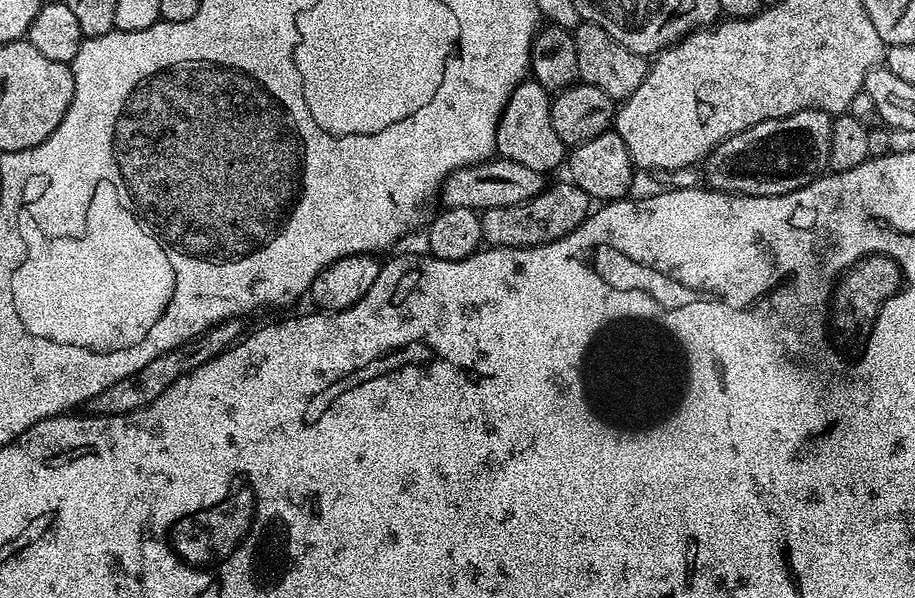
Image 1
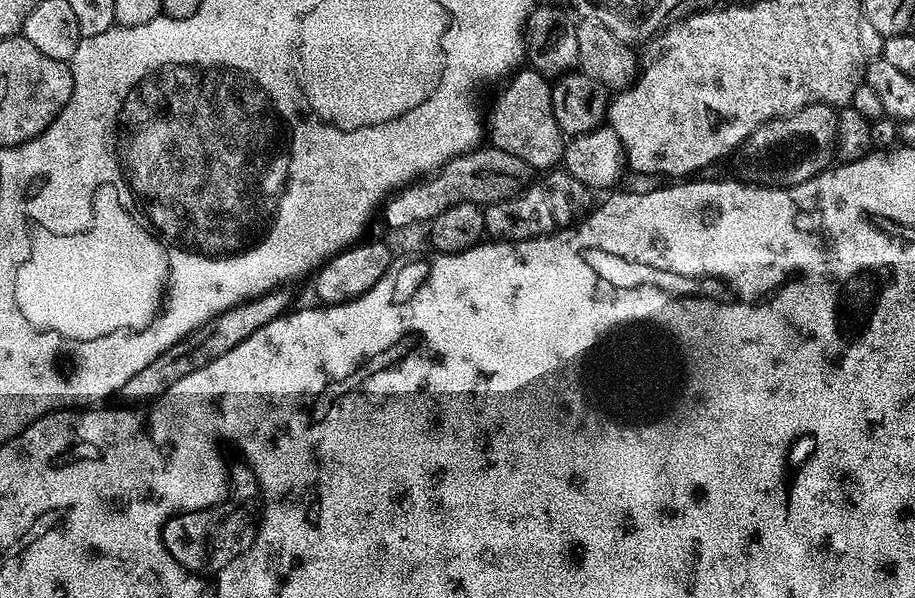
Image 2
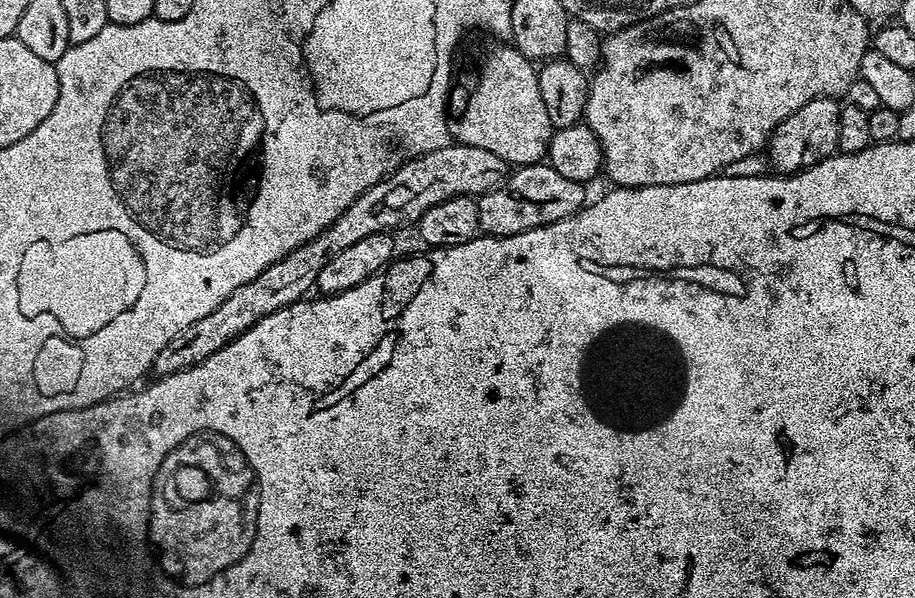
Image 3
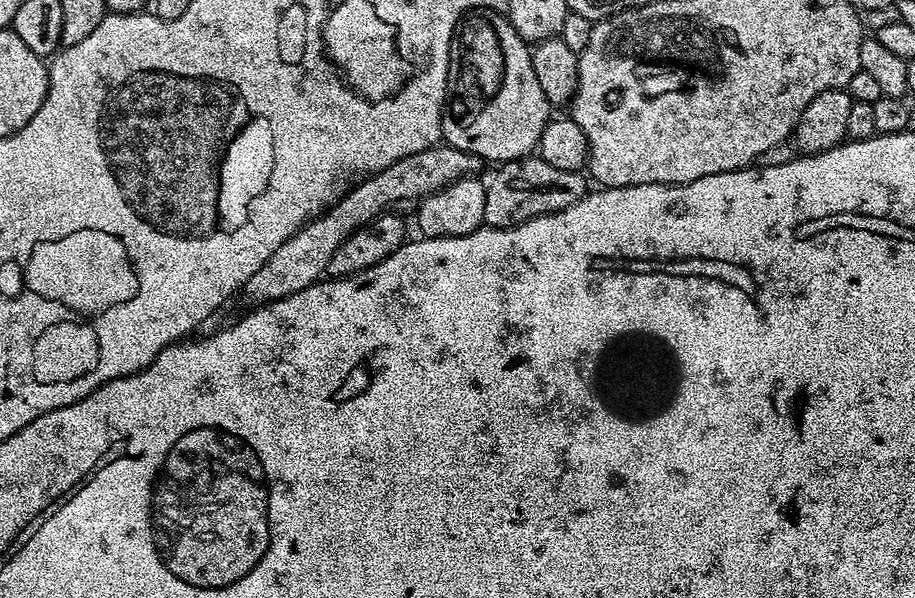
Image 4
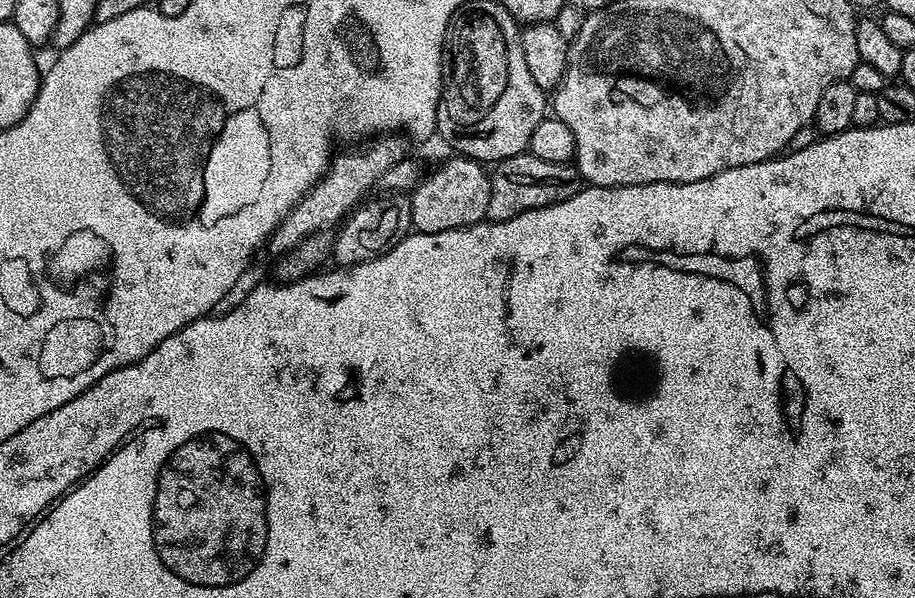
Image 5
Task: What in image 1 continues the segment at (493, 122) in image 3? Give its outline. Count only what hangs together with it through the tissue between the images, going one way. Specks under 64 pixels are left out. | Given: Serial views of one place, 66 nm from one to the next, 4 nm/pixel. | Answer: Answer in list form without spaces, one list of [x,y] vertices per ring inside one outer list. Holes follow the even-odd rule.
[[[525,79],[524,83],[513,90],[504,113],[500,115],[496,152],[503,159],[522,162],[522,166],[530,166],[530,170],[545,174],[551,174],[559,164],[561,167],[566,160],[566,147],[559,140],[551,122],[551,106],[550,93],[536,79]]]

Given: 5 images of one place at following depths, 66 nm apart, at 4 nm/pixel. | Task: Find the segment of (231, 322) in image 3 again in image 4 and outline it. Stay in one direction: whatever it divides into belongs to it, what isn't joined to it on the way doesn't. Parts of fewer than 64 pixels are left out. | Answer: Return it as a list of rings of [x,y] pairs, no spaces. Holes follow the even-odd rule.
[[[433,146],[410,154],[406,158],[394,161],[381,172],[373,172],[361,179],[357,186],[348,191],[315,220],[309,220],[303,228],[299,228],[291,238],[282,242],[261,268],[250,274],[242,289],[242,296],[249,300],[249,305],[268,304],[271,300],[281,300],[290,294],[298,294],[298,290],[306,290],[306,286],[317,283],[327,273],[330,258],[334,258],[334,250],[346,242],[355,232],[365,228],[371,220],[385,214],[404,214],[415,209],[421,200],[425,200],[431,192],[442,190],[454,182],[472,178],[482,167],[479,156],[463,152],[447,146]]]

